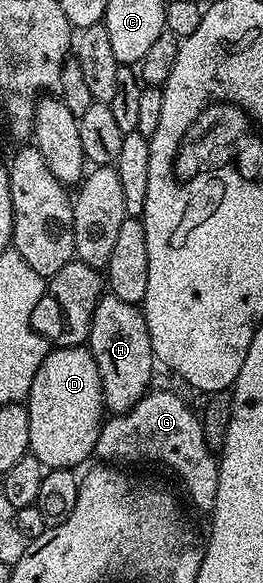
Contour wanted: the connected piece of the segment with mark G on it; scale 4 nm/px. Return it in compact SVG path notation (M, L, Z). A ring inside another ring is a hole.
M150 388L131 411L110 416L102 424L96 456L105 461L158 461L185 484L190 499L199 508L212 510L219 485L218 454L210 449L195 409L193 413L192 407L179 394L157 388Z

